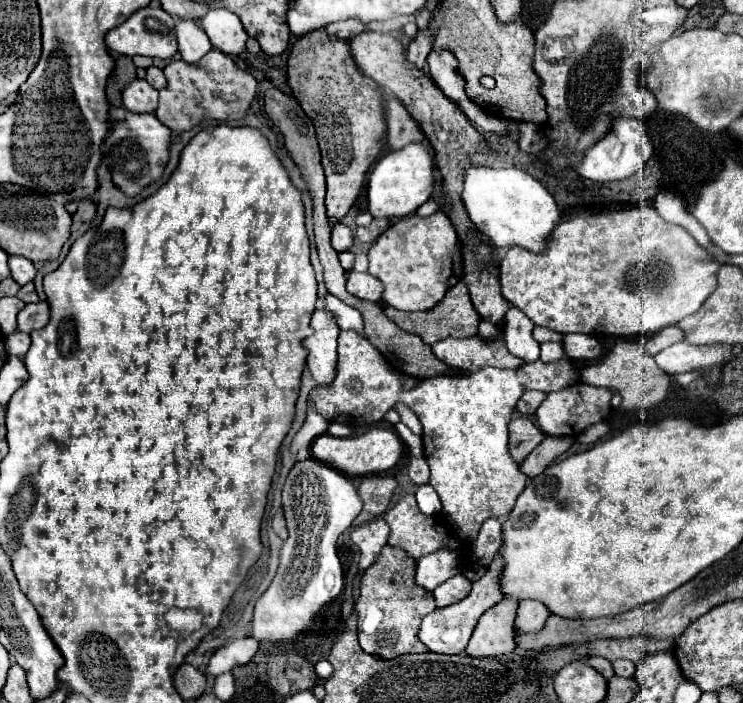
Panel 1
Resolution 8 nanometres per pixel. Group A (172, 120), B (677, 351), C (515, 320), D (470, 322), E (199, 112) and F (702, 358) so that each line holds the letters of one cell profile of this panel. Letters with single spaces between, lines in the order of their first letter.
A E
B F
C
D

